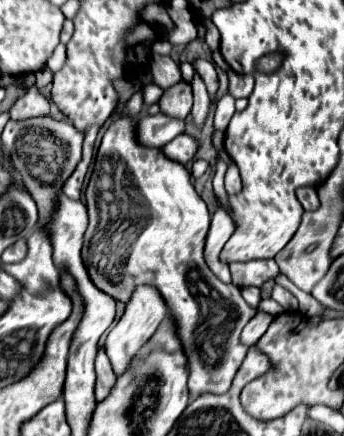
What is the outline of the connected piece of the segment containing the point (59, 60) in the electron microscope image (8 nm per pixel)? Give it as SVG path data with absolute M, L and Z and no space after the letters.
M62 43L57 45L51 58L48 59L46 65L53 71L57 72L62 68L66 61L66 46Z

